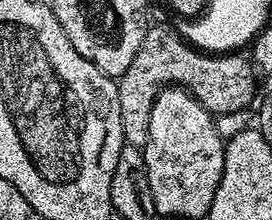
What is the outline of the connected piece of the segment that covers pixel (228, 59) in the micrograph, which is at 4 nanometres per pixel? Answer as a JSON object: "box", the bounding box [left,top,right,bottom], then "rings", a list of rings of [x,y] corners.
{"box":[117,25,256,146],"rings":[[[151,25],[146,31],[144,40],[140,44],[140,52],[136,52],[136,60],[117,79],[120,92],[120,128],[122,129],[122,141],[128,146],[145,146],[148,136],[148,124],[152,116],[152,104],[159,90],[173,85],[181,86],[190,91],[202,107],[209,110],[215,116],[221,114],[238,114],[246,110],[254,102],[254,78],[256,70],[251,59],[246,58],[242,52],[209,53],[191,45],[181,33],[173,34],[166,26]]]}

